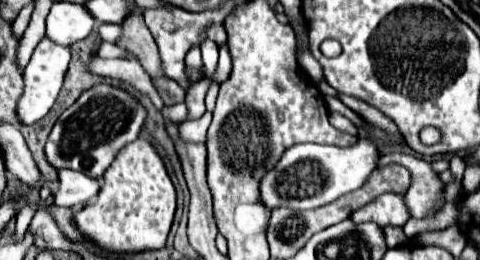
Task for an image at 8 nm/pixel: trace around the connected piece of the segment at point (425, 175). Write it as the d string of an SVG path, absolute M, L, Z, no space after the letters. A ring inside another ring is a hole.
M390 153L378 159L378 167L390 163L404 165L412 173L412 185L408 189L408 197L404 197L410 215L414 219L422 219L430 209L436 209L438 197L444 197L444 183L430 169L430 163L406 153Z

